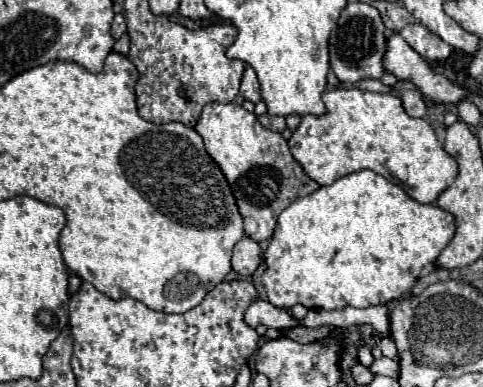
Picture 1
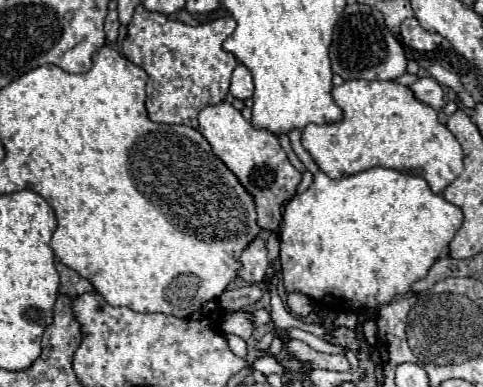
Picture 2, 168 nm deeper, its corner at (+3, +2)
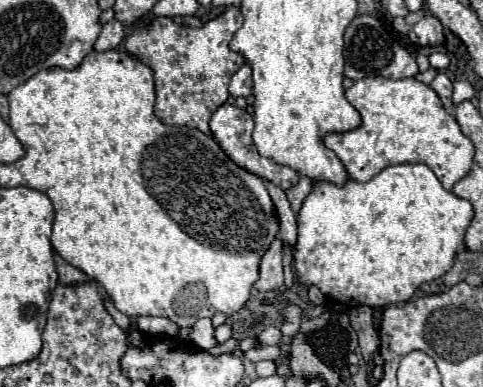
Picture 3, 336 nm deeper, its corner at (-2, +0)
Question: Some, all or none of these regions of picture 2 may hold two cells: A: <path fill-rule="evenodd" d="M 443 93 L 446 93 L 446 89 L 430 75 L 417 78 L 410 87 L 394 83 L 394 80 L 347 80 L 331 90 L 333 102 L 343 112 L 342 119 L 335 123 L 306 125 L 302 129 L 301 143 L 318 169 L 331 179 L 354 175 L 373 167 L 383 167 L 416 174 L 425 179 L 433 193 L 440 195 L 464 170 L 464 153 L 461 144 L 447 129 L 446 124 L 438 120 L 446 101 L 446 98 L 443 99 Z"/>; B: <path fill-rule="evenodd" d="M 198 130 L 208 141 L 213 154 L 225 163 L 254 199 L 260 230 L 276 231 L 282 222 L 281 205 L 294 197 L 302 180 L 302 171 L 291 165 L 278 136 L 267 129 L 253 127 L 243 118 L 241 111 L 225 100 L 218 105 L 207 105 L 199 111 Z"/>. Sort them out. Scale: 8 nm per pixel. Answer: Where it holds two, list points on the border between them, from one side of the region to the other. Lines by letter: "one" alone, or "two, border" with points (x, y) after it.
A: two, border (410, 87), (412, 94), (419, 101), (428, 104), (439, 113)
B: one

